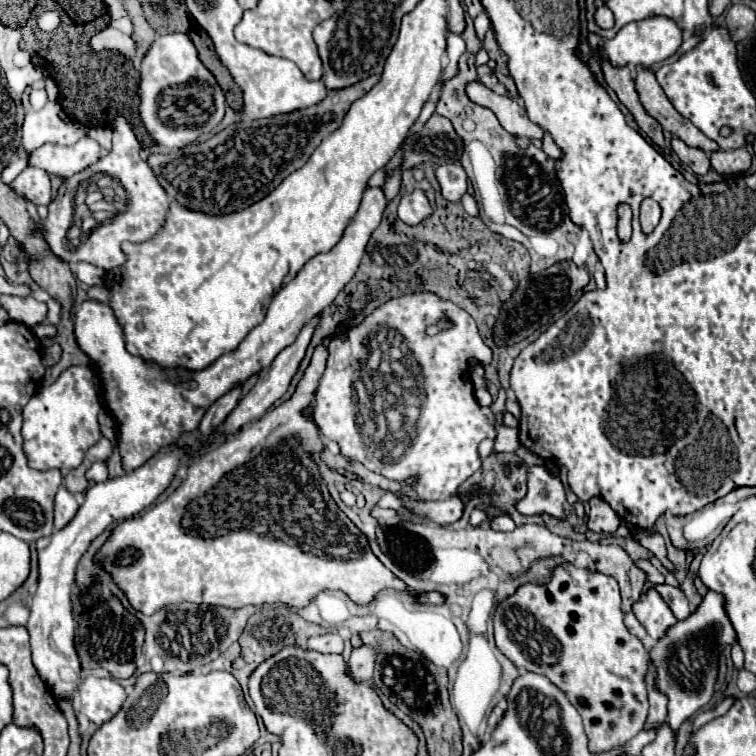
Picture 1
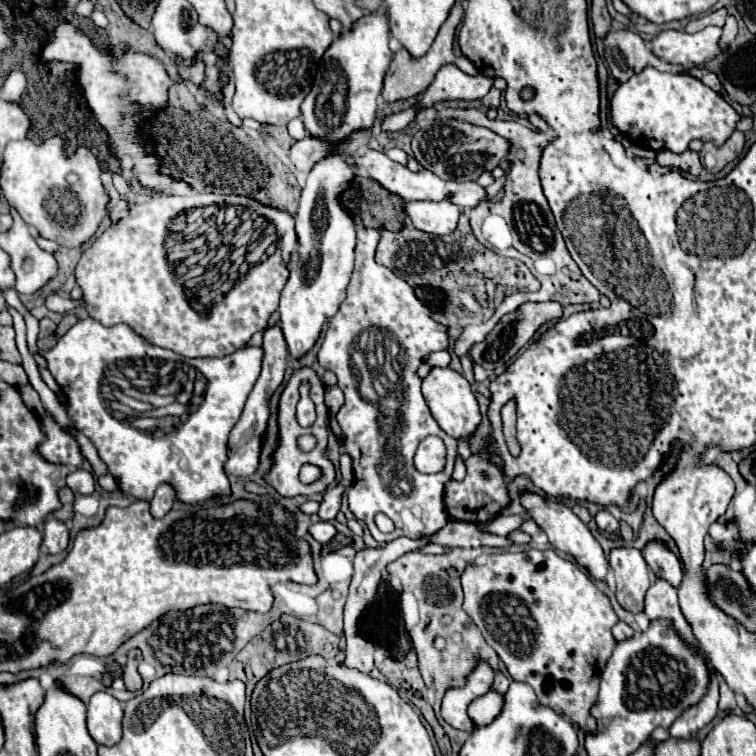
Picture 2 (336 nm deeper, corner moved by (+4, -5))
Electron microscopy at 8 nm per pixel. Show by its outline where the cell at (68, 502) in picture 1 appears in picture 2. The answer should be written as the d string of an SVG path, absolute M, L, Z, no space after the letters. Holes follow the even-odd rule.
M51 517L51 519L45 523L41 553L43 553L43 555L61 553L61 551L65 551L67 543L69 543L69 529L65 527L65 523L61 523L61 521L57 521L55 517Z

